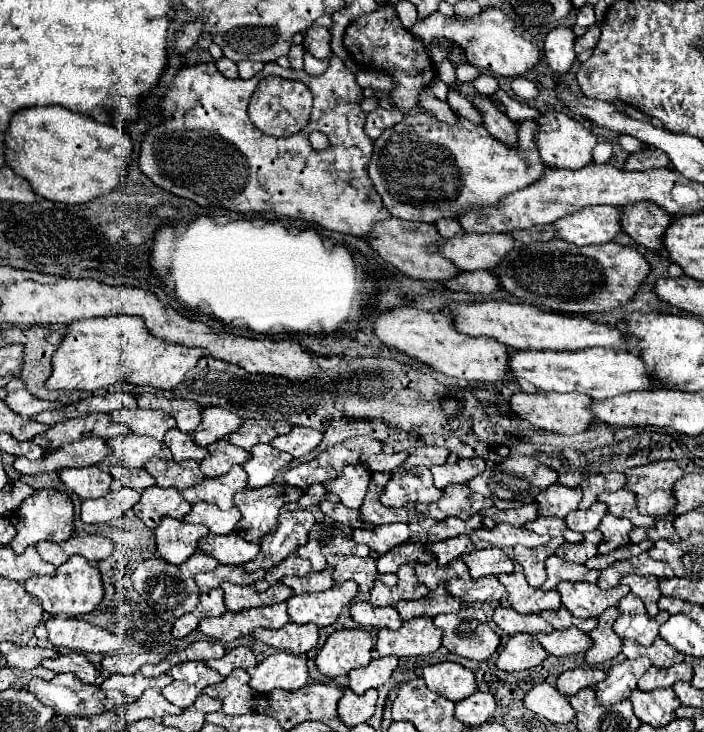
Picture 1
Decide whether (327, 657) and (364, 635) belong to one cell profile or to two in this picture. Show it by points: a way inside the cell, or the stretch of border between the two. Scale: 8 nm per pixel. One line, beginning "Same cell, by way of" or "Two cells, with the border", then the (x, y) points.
Same cell, by way of (345, 644)

